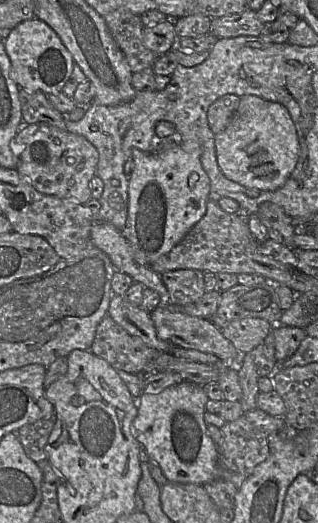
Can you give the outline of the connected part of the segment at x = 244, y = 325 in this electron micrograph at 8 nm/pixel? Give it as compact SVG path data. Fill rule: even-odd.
M243 318L231 321L220 329L240 353L257 347L270 333L273 325L261 318Z

